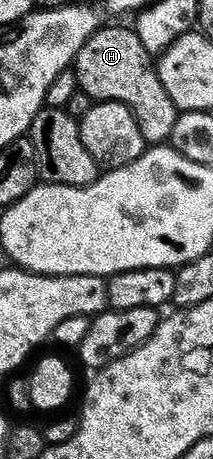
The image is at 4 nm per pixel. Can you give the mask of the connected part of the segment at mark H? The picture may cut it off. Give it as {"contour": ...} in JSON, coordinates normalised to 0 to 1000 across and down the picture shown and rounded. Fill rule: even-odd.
{"contour":[[[512,52],[465,59],[408,92],[371,109],[371,118],[343,129],[333,159],[362,172],[362,183],[380,190],[380,200],[399,209],[423,209],[423,220],[451,222],[498,218],[502,222],[577,222],[615,248],[634,248],[634,266],[653,266],[653,283],[671,283],[671,301],[685,316],[756,318],[789,307],[803,283],[822,277],[822,257],[840,237],[822,222],[803,222],[803,205],[765,196],[765,179],[746,179],[728,122],[700,115],[671,94],[653,87],[653,74],[624,57],[582,61],[568,52]]]}

